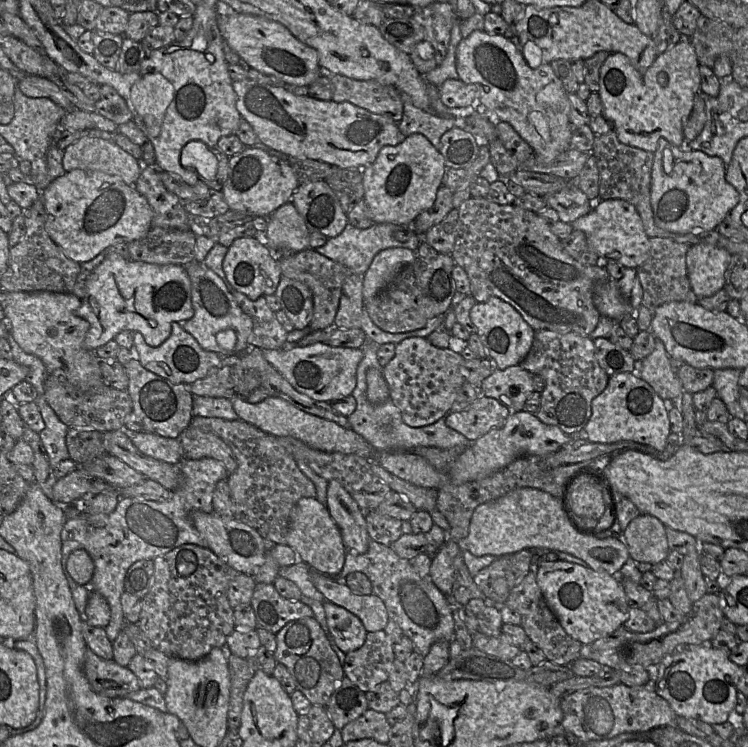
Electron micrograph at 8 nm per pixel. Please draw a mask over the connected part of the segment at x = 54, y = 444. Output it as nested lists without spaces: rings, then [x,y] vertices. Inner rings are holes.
[[[38,395],[35,402],[45,422],[45,428],[39,435],[54,469],[61,461],[69,459],[66,445],[69,427],[60,420],[43,395]]]

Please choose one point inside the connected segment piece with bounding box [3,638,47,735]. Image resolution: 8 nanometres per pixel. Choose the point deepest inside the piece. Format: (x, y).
(29, 645)

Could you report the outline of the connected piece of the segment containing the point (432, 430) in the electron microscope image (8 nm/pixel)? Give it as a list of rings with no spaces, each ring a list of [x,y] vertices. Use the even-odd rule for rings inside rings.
[[[367,340],[363,358],[357,369],[357,384],[352,393],[356,399],[357,406],[355,411],[348,416],[351,428],[361,435],[367,442],[369,442],[378,452],[384,451],[407,451],[412,452],[417,447],[437,447],[440,449],[464,449],[470,441],[458,431],[447,426],[445,418],[441,418],[437,422],[422,426],[413,427],[407,425],[402,417],[400,410],[395,406],[393,401],[389,398],[385,402],[374,405],[371,404],[366,396],[367,379],[366,374],[370,368],[377,368],[382,370],[382,366],[378,361],[377,352],[380,344]]]

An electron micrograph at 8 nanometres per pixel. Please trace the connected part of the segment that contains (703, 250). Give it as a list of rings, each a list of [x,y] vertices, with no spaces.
[[[698,243],[691,245],[686,255],[690,285],[698,298],[710,297],[725,286],[725,272],[731,254],[717,246]]]

